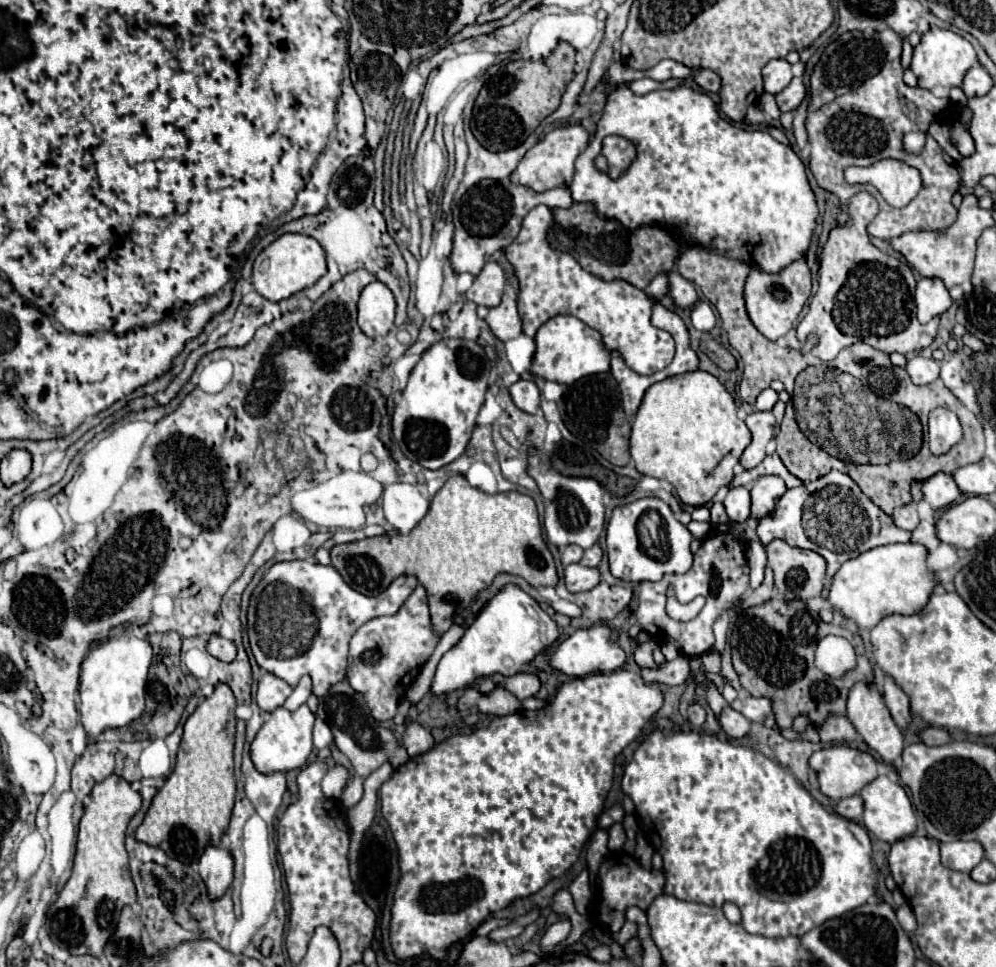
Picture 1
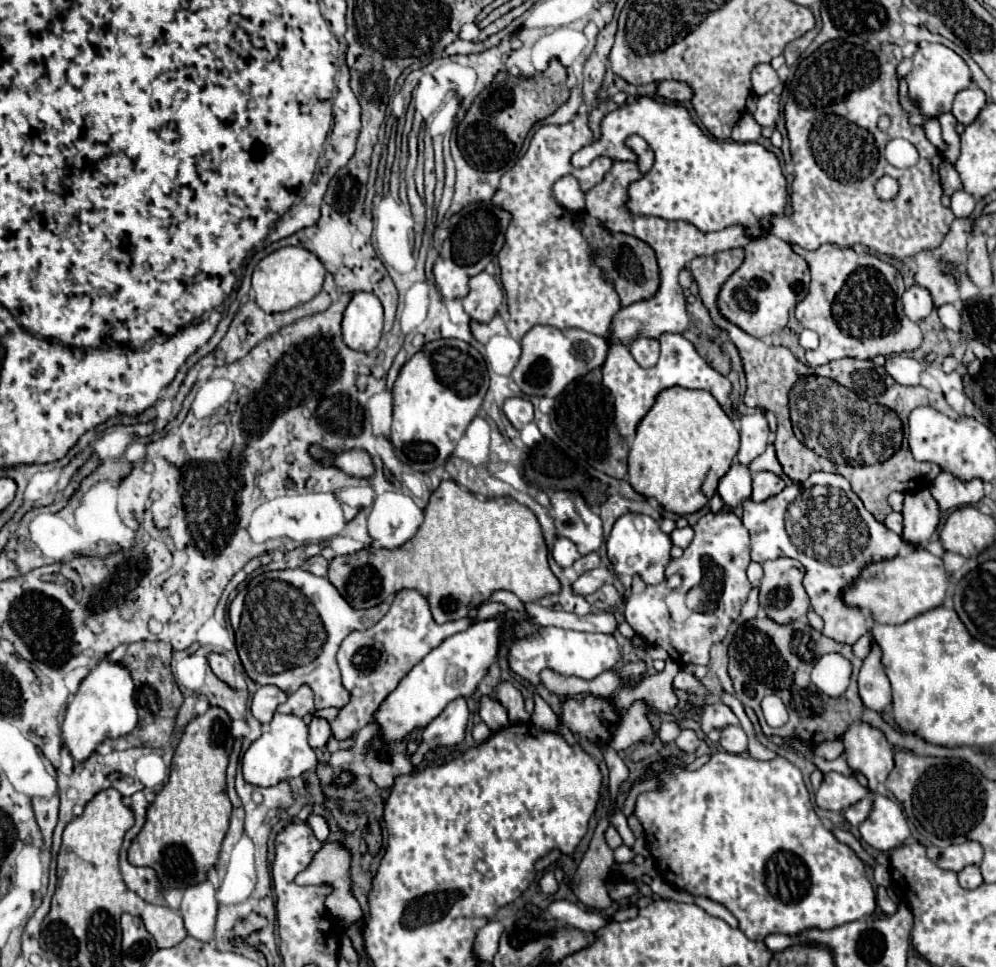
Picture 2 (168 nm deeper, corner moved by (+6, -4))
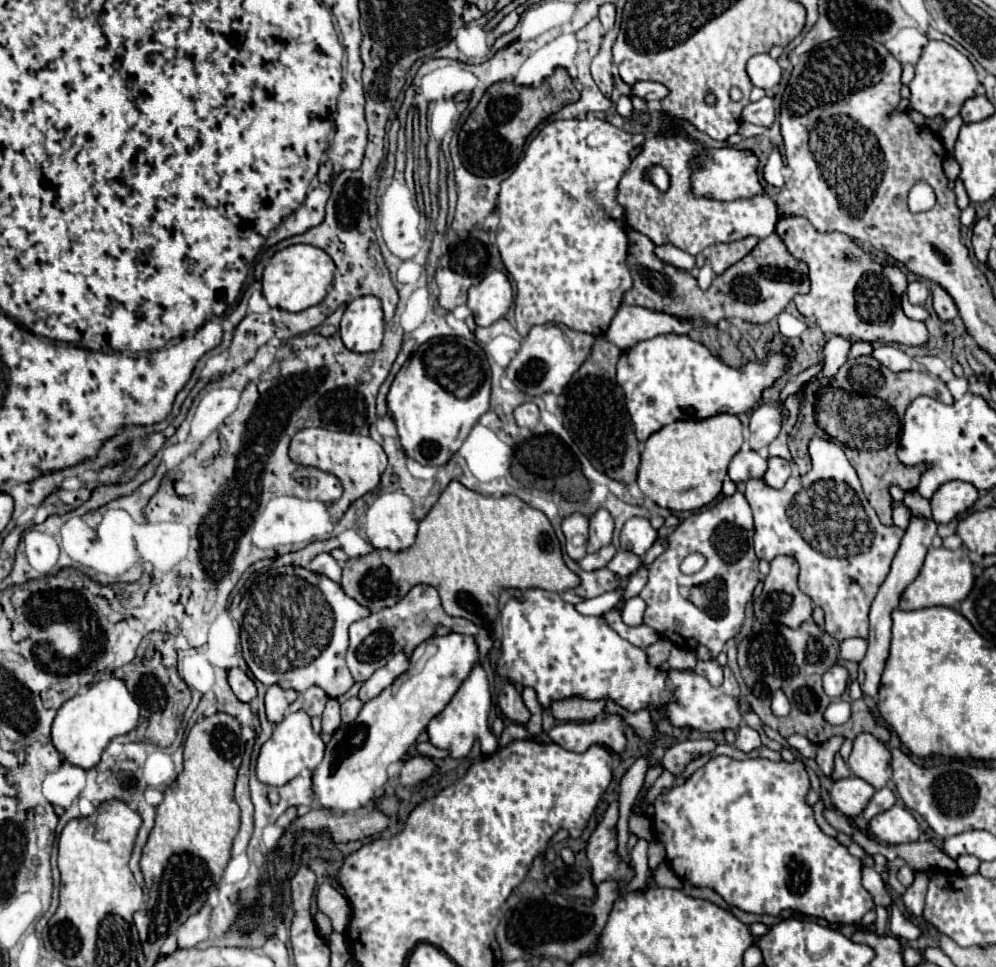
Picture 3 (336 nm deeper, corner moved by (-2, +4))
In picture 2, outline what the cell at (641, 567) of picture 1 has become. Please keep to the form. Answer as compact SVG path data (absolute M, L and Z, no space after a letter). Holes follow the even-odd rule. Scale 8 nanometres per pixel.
M623 514L613 524L613 530L607 538L607 556L611 560L611 566L615 574L619 576L639 576L645 584L659 584L665 580L665 568L671 562L671 536L665 534L657 520L653 520L647 514Z

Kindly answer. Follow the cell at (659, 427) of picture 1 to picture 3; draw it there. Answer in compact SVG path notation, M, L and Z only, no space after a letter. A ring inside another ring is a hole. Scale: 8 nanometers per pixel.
M719 414L701 422L683 420L667 424L645 442L637 478L639 490L657 506L675 512L707 506L721 494L727 466L743 444L741 430L741 420L731 414Z

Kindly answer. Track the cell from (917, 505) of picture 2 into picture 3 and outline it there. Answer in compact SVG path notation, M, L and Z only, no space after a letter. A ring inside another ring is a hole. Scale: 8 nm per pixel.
M911 518L909 526L905 530L905 536L901 540L901 546L899 546L899 550L897 550L897 554L891 562L891 570L889 570L883 586L879 588L873 604L871 604L871 612L869 612L869 650L867 650L867 656L863 658L863 664L859 662L859 684L861 684L861 690L867 696L877 696L877 690L879 690L879 678L883 674L883 666L885 666L885 660L887 660L887 654L889 654L889 642L891 642L891 612L897 608L903 590L917 578L917 574L923 566L925 554L931 548L931 540L933 540L935 534L937 534L937 524L933 520Z

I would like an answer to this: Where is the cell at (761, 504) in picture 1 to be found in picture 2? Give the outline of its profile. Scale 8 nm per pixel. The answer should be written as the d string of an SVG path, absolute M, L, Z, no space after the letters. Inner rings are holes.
M757 472L757 474L753 474L753 496L751 496L751 500L753 502L769 500L769 498L777 496L783 488L785 488L785 482L779 476L775 476L771 472Z

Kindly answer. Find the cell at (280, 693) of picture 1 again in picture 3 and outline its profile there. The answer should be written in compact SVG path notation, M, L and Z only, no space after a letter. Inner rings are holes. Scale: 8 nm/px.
M269 686L267 694L265 694L265 708L267 708L267 720L273 724L279 724L289 706L295 702L297 692L295 690L285 690L281 686Z

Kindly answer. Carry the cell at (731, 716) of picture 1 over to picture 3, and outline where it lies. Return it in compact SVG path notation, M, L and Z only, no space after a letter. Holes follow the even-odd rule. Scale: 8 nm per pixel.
M741 724L741 726L737 728L735 736L737 736L735 746L737 746L739 750L743 750L743 752L751 752L751 750L755 750L755 748L761 746L759 734L757 734L753 728L749 728L747 724Z

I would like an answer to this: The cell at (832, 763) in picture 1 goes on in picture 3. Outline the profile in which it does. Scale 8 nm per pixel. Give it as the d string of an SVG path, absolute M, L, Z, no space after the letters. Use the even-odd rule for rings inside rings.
M849 776L845 780L837 780L831 788L831 802L833 806L849 818L859 816L867 802L871 800L871 796L875 794L875 788L871 784L867 784L865 780L857 778L857 776Z

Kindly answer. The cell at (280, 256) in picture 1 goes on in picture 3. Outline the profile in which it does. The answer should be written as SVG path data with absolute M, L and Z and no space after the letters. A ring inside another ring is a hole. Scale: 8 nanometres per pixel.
M295 244L279 250L267 264L263 272L263 296L273 308L283 308L287 312L301 312L311 306L317 306L327 296L327 288L333 280L335 264L327 252L307 246Z

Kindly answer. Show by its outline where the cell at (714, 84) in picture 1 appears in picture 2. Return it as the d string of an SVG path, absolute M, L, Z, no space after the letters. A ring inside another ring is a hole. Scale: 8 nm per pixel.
M667 80L667 82L661 82L659 84L657 94L659 96L665 96L669 100L675 100L675 102L685 102L685 100L691 100L693 98L693 88L687 82Z

